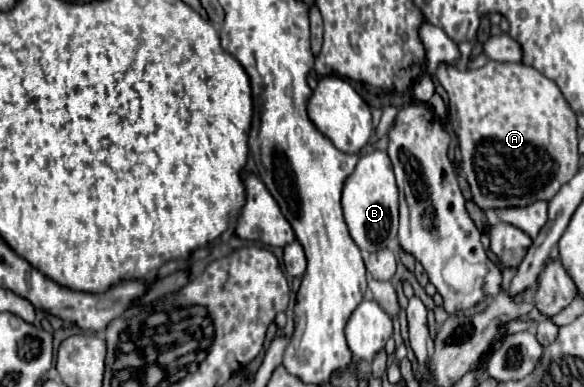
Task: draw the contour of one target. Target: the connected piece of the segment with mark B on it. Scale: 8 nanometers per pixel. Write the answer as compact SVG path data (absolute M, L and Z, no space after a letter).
M370 150L360 156L354 172L344 180L342 210L348 232L356 246L366 252L388 248L398 232L398 186L386 152Z

